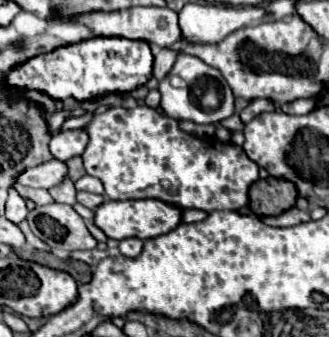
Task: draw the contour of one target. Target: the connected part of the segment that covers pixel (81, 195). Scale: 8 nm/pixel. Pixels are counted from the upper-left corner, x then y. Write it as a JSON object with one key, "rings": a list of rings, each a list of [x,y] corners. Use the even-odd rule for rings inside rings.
{"rings":[[[77,192],[77,202],[81,202],[83,206],[95,210],[99,204],[105,202],[103,194],[91,194],[91,192]]]}

